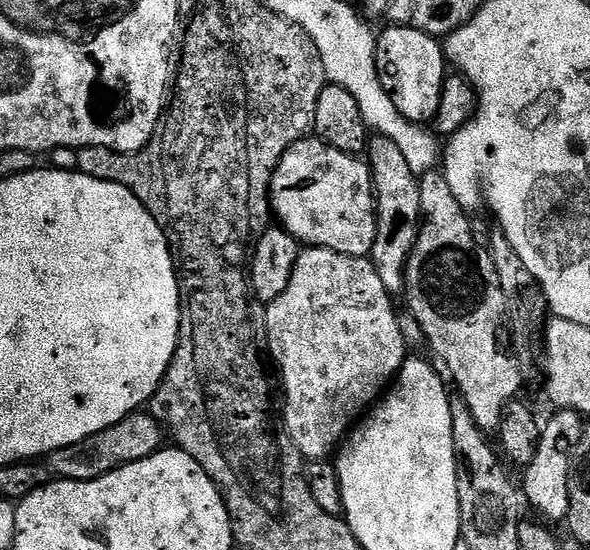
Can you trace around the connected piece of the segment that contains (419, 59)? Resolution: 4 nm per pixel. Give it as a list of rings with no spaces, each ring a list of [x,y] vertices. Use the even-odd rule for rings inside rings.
[[[397,26],[387,29],[383,36],[381,33],[377,37],[376,66],[380,82],[404,118],[414,124],[429,125],[436,114],[436,106],[440,106],[440,90],[448,75],[448,61],[443,45],[435,37],[420,30]]]

